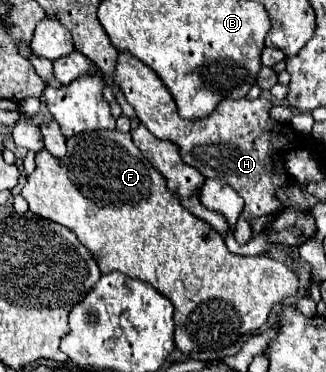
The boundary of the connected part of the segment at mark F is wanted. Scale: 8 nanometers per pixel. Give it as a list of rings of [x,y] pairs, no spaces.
[[[117,130],[83,132],[67,140],[67,154],[63,160],[41,150],[35,156],[35,162],[37,168],[21,190],[29,210],[69,228],[81,244],[91,250],[103,274],[119,270],[129,278],[151,284],[157,292],[167,296],[175,306],[175,344],[181,352],[223,350],[243,334],[261,328],[275,304],[287,296],[295,296],[297,276],[293,270],[269,256],[231,254],[219,232],[181,208],[179,196],[167,192],[163,176],[147,164],[147,158],[133,144],[131,134],[121,134]]]

